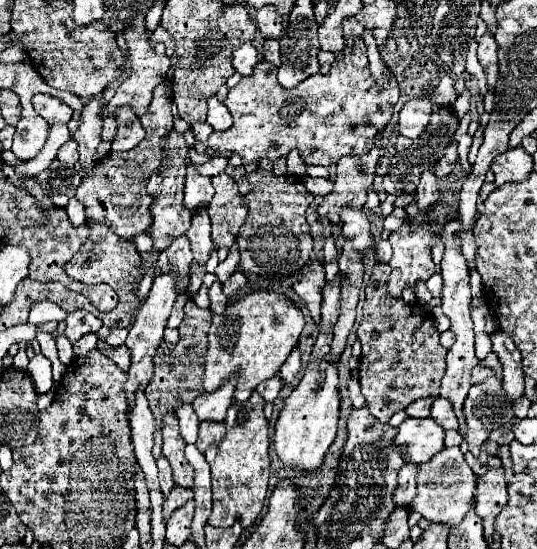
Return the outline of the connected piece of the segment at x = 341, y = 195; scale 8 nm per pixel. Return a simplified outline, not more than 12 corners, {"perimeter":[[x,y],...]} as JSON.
{"perimeter":[[383,131],[362,156],[338,160],[334,190],[318,212],[342,226],[342,208],[362,208]]}

